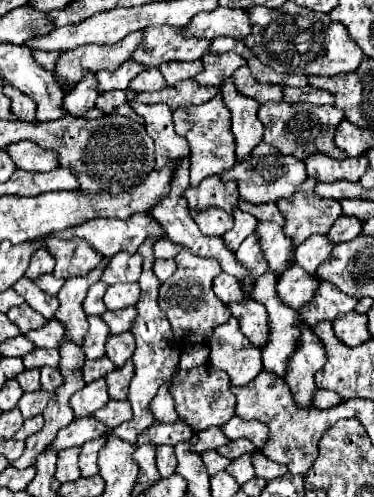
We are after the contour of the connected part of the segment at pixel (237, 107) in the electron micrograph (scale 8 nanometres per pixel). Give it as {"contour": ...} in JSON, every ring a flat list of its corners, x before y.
{"contour":[[224,78,220,84,220,94,226,108,232,112,232,132,236,136,236,158,246,160,254,146,262,142,264,126,258,120,260,102,242,96,232,78]]}

